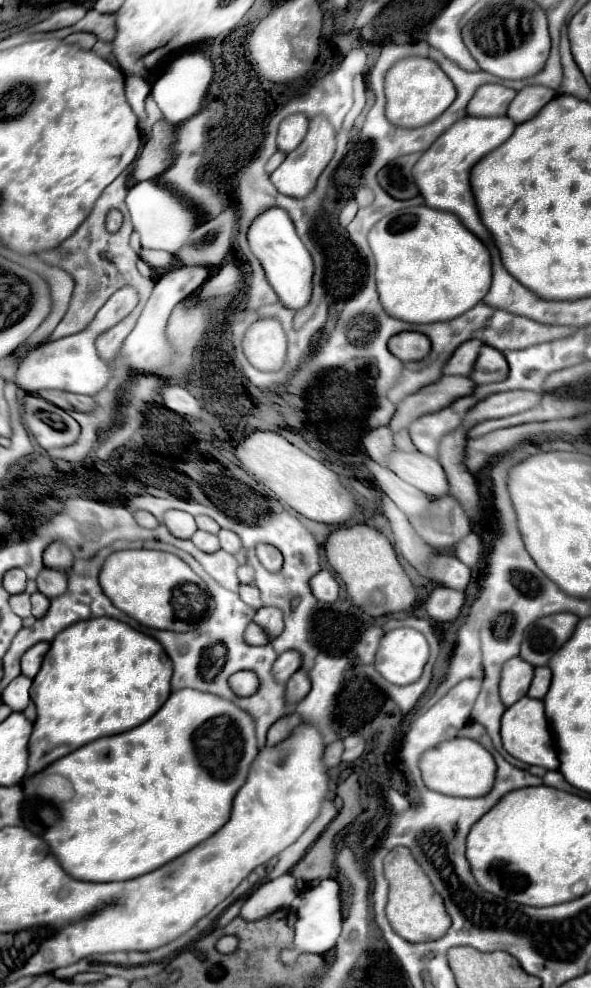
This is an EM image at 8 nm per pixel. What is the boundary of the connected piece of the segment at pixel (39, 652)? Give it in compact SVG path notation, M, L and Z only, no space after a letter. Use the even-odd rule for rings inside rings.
M37 643L33 647L27 649L27 653L21 657L21 675L25 677L35 677L39 667L41 667L41 661L43 661L43 655L49 651L49 643Z

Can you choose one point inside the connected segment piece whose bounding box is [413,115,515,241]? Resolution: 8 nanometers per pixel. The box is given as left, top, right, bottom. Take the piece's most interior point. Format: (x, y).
(442, 173)

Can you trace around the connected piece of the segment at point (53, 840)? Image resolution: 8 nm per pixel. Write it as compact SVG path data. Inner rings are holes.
M171 691L165 705L137 729L91 741L41 771L43 775L61 775L73 785L73 797L57 805L61 817L43 833L43 839L73 879L127 881L145 875L187 853L225 825L233 795L245 783L255 757L255 725L245 711L211 693Z

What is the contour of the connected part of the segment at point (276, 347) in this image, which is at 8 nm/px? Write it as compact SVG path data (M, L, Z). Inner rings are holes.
M273 317L257 319L245 331L241 345L247 361L261 371L277 371L285 365L287 335Z

